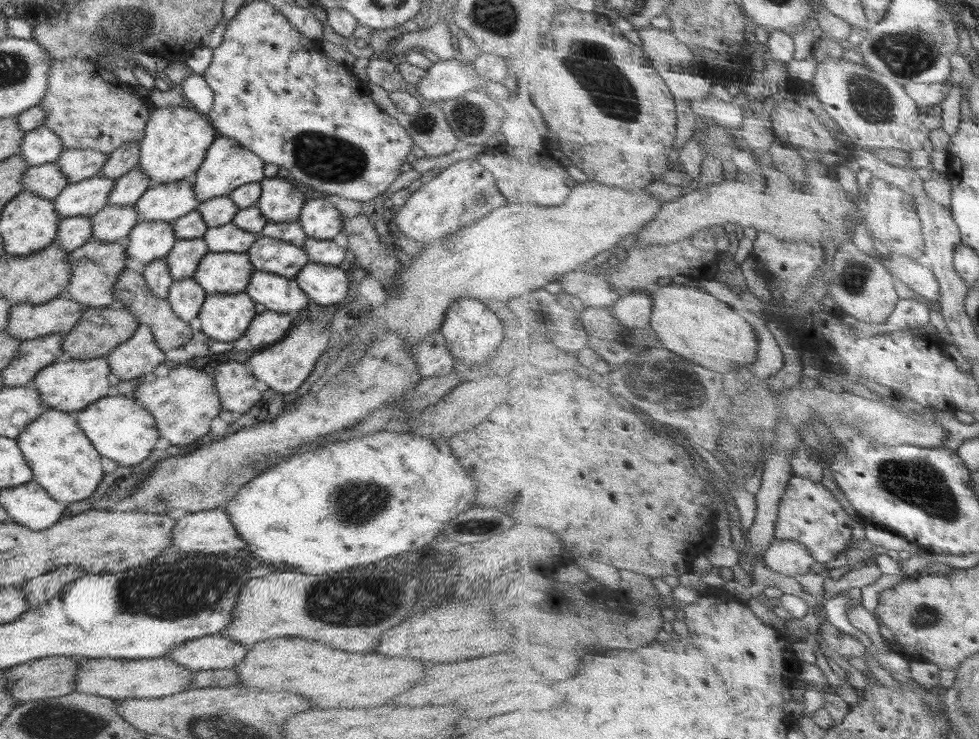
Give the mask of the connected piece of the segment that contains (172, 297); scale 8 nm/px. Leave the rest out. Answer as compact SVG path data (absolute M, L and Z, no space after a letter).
M182 278L173 280L167 301L176 316L189 323L198 317L206 294L204 288L194 278Z

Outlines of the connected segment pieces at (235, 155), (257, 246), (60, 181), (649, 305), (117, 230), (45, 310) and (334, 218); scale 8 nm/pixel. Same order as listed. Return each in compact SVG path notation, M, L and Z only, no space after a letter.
M218 135L209 146L200 168L194 174L193 186L196 200L200 203L218 196L227 197L242 184L259 183L265 177L264 165L265 162L259 156L244 148L236 140Z
M262 234L245 254L256 271L270 272L289 279L294 278L309 261L303 247Z
M56 162L30 166L22 177L22 189L44 200L53 201L66 185L68 180Z
M644 289L625 297L623 296L620 302L616 302L614 306L609 308L628 327L632 329L637 329L638 327L644 329L651 326L654 314L654 297L652 297L651 290Z
M110 206L98 211L92 220L92 234L100 242L126 241L132 227L138 223L138 212L133 206Z
M65 295L44 304L14 303L10 307L6 334L24 342L40 336L69 333L85 307Z
M327 198L305 201L297 222L307 237L316 240L332 241L343 227L340 211Z

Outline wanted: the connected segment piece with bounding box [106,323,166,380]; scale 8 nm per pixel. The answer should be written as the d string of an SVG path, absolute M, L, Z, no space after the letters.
M140 323L134 334L106 357L112 374L120 380L134 380L152 373L166 354L158 348L150 327Z

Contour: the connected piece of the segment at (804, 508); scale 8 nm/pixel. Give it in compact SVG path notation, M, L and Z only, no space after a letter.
M795 476L780 502L779 522L776 526L777 539L795 540L808 545L812 555L820 562L832 562L846 552L846 545L853 540L854 520L824 484L813 482L802 476Z

